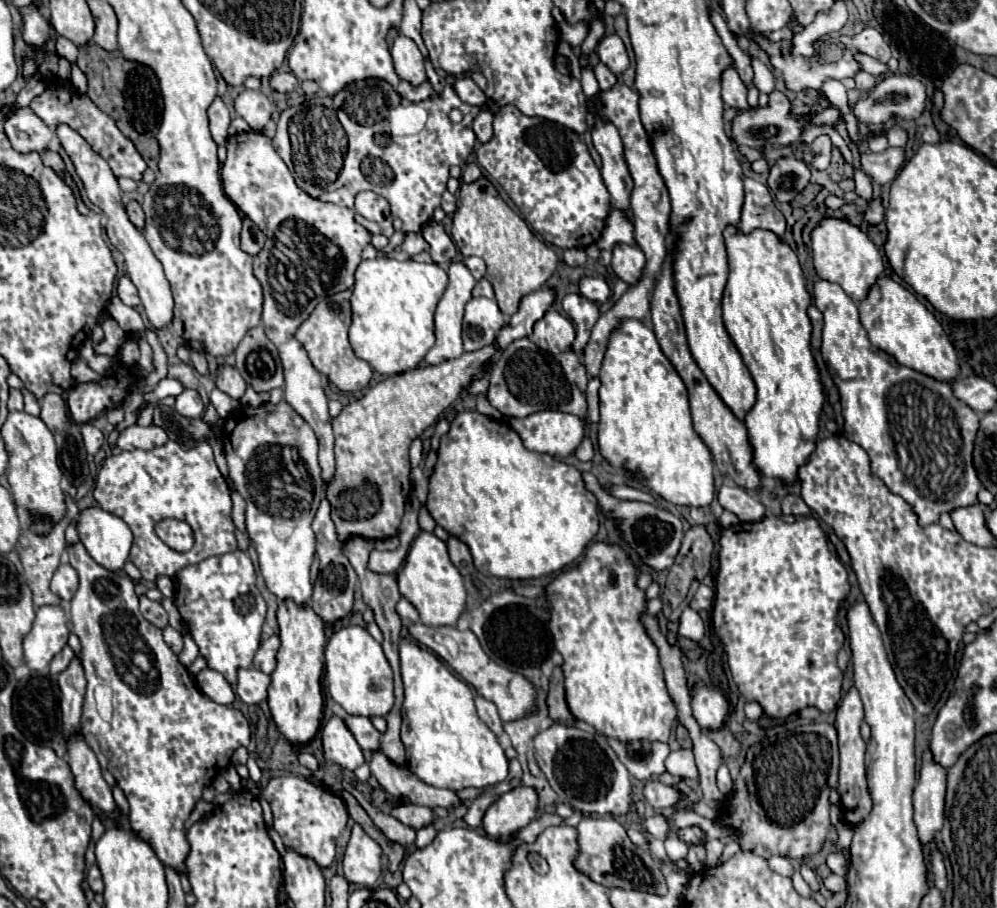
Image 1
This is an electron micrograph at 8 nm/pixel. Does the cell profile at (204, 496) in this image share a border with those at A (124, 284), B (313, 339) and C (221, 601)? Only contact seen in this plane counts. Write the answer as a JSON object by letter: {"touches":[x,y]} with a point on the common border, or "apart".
{"A":"apart","B":"apart","C":{"touches":[204,558]}}

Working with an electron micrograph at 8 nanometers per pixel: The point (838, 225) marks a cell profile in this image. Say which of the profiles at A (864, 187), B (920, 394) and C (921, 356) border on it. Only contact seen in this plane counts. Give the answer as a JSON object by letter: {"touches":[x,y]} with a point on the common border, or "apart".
{"A":"apart","B":{"touches":[841,287]},"C":{"touches":[869,290]}}

